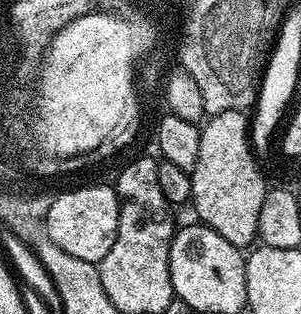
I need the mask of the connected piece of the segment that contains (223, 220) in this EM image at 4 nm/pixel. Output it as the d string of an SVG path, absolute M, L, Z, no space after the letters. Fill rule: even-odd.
M232 110L211 115L203 123L198 144L198 160L190 171L192 198L196 217L237 248L251 247L257 241L258 212L266 193L264 178L252 159L250 118L245 111Z

